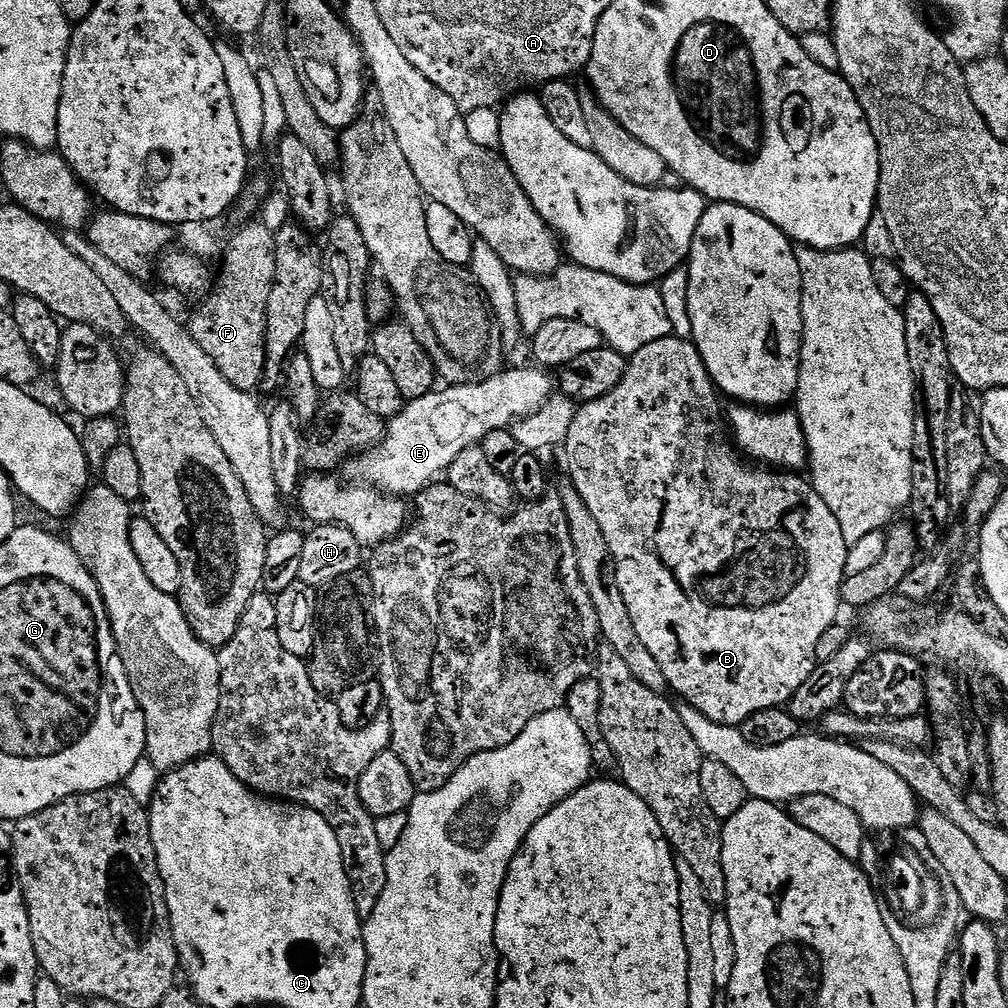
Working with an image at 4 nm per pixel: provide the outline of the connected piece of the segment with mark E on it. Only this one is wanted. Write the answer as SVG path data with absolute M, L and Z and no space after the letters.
M539 366L501 370L489 380L477 380L474 384L454 384L441 387L417 400L405 403L404 409L392 420L387 421L383 440L367 454L357 454L347 461L349 481L380 489L385 494L412 498L424 491L439 474L447 473L450 462L462 454L462 450L479 445L490 430L506 428L516 421L534 414L554 394L554 380Z

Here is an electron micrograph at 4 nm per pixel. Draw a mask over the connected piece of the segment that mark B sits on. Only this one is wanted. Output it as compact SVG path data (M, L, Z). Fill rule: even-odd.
M673 335L658 338L658 342L650 342L650 346L642 346L642 350L638 350L632 355L628 360L628 369L622 378L622 382L618 382L618 386L614 386L614 390L610 390L610 394L577 407L574 426L570 426L570 434L564 439L562 453L564 452L565 458L568 459L567 479L578 490L578 494L582 494L582 502L586 502L586 506L590 506L590 514L594 514L598 527L602 529L602 535L606 537L606 546L610 546L610 554L614 558L614 566L618 574L618 586L622 590L622 598L626 598L626 607L630 609L630 619L634 622L634 630L638 630L638 638L642 638L646 650L650 650L650 654L654 654L658 666L662 666L662 674L666 674L669 689L673 693L676 691L681 696L679 699L683 703L690 705L694 710L698 710L706 718L710 718L710 722L738 726L742 722L746 722L746 718L750 718L750 714L758 714L758 710L787 705L788 699L796 693L798 686L802 686L802 682L806 682L806 678L810 678L810 674L816 669L818 638L822 638L822 634L826 634L826 630L830 630L830 626L837 623L839 616L836 615L839 614L840 608L842 609L840 588L844 584L846 558L850 546L846 542L846 537L842 534L842 526L838 526L838 518L834 518L834 510L830 510L830 506L826 506L826 502L817 494L816 487L812 485L811 479L804 477L803 480L800 474L792 470L773 470L768 466L757 466L741 455L735 443L730 439L729 429L722 419L719 399L721 400L718 389L713 384L710 374L702 362L700 351L697 350L691 339Z

